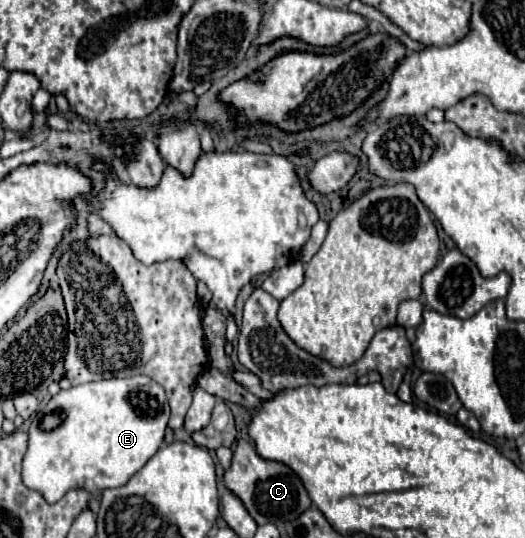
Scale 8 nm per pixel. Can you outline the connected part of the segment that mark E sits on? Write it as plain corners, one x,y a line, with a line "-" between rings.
145,375
125,379
105,379
61,389
51,401
31,417
29,447
23,457
23,483
43,495
47,503
59,501
69,489
99,493
109,487
121,487
137,473
163,443
169,421
169,405
161,385

